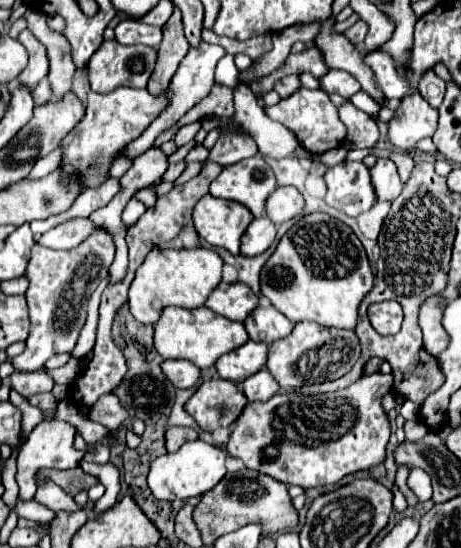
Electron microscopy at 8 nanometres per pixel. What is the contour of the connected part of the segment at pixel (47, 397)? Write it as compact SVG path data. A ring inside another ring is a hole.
M39 393L39 395L31 395L29 403L37 405L37 407L43 407L43 409L51 409L51 407L55 407L57 399L51 393Z

